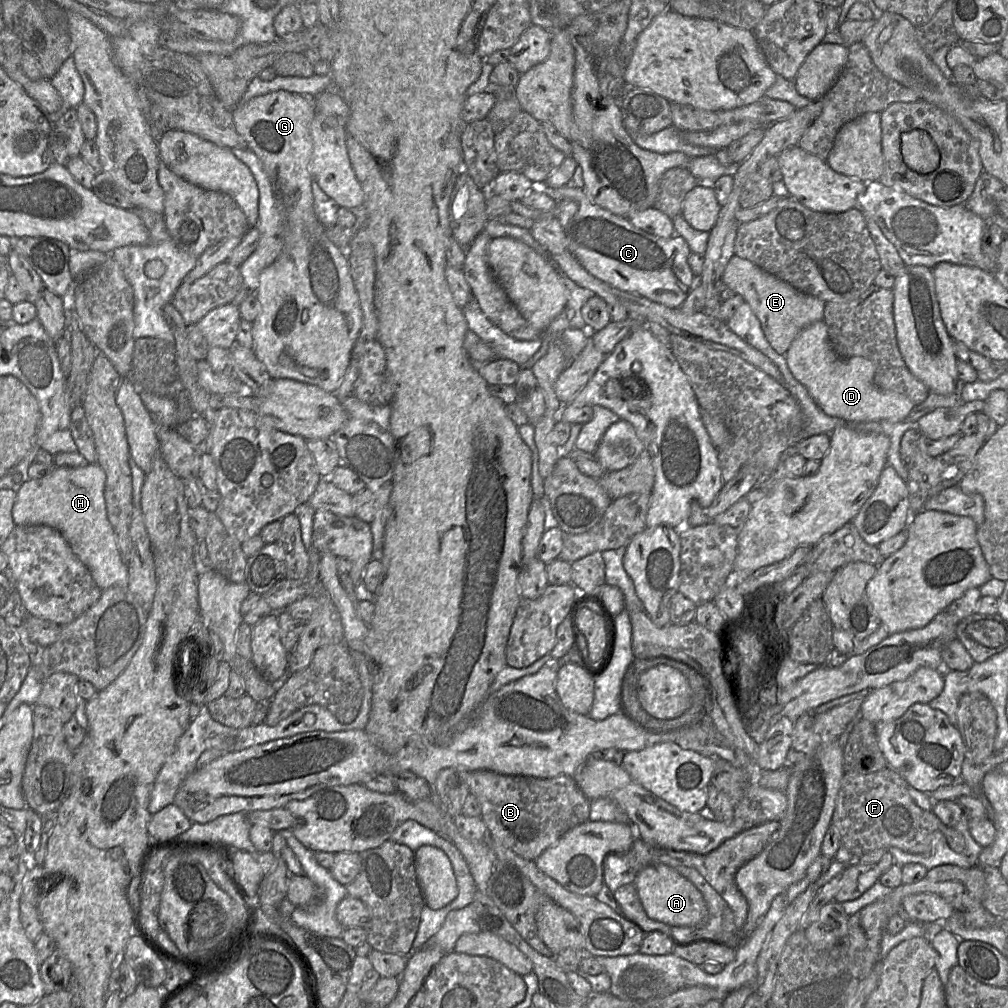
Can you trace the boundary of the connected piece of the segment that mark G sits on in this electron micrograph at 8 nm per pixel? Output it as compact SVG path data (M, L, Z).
M284 90L270 92L239 103L232 110L232 115L237 132L246 141L248 149L260 160L273 192L285 210L282 252L259 277L256 294L260 313L253 321L252 350L266 367L271 379L292 379L335 394L347 370L351 350L360 334L363 313L347 255L328 238L325 227L314 211L313 177L309 171L313 152L310 125L314 116L314 101L311 97L312 95Z

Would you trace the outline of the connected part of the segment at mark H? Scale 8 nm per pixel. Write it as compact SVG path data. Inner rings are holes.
M97 463L83 467L56 467L45 477L23 483L12 509L16 526L47 525L56 529L88 568L101 590L112 586L127 587L128 581L128 568L121 558L113 527L107 518L105 483L106 473Z

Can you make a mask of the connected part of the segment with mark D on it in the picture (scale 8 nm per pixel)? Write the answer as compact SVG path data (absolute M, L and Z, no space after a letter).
M824 321L804 328L785 353L787 366L808 391L815 404L827 415L849 423L904 420L914 403L905 395L882 390L874 382L876 365L864 357L842 358L833 350Z

